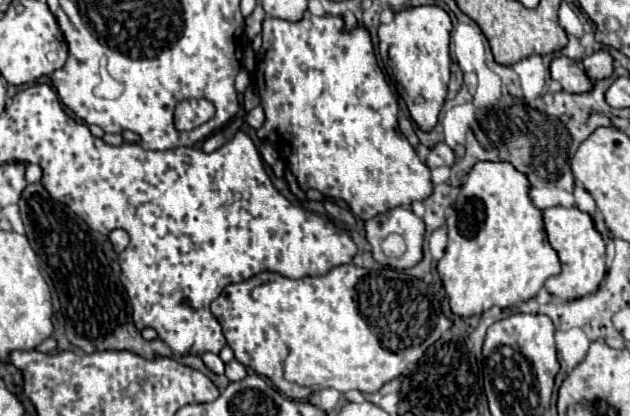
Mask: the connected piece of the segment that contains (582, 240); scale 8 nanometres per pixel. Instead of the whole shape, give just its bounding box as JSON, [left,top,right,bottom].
[542,207,606,299]

